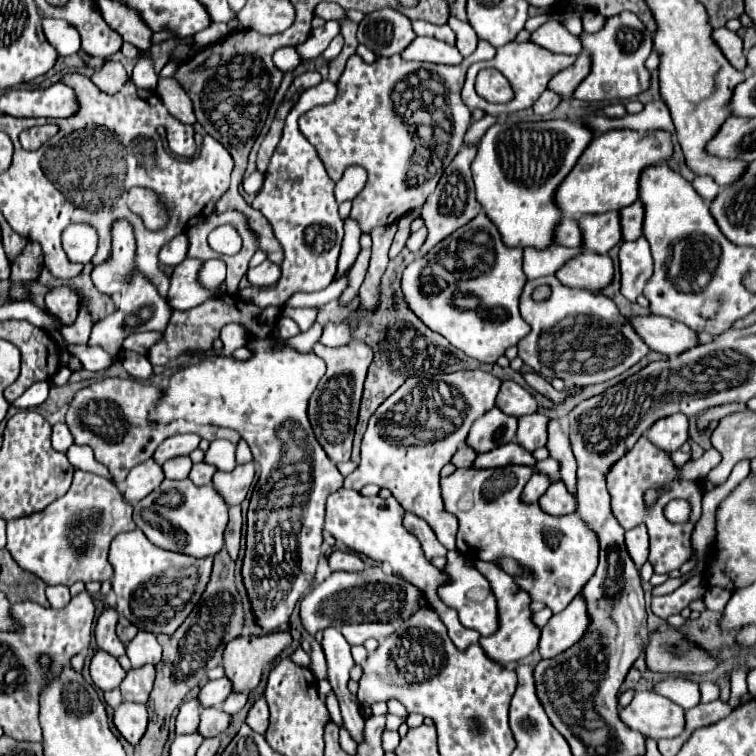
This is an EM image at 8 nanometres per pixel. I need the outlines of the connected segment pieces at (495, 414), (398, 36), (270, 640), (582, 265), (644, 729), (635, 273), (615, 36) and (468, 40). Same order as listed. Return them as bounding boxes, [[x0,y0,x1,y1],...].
[[467,407,517,453],[357,7,415,57],[223,631,291,693],[557,253,613,293],[619,691,683,739],[619,237,653,301],[573,13,653,101],[449,15,479,58]]

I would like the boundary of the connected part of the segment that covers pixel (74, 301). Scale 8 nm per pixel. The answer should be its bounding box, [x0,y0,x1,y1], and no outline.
[47,285,83,323]

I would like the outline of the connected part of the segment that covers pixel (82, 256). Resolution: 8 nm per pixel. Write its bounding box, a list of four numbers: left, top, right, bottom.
[61,225,97,263]

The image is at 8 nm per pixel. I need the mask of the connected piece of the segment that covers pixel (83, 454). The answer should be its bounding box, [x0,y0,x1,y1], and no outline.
[67,445,112,480]

